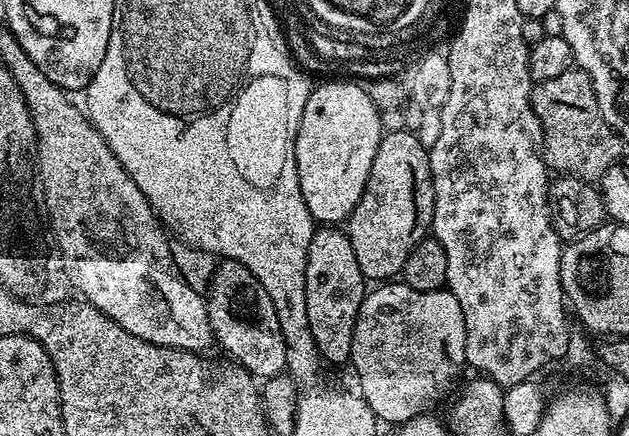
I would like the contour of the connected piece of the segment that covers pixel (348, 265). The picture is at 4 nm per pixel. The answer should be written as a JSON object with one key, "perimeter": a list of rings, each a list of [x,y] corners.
{"perimeter":[[[324,225],[313,230],[310,249],[306,253],[306,317],[310,321],[310,333],[314,333],[316,348],[325,364],[347,364],[351,360],[356,318],[365,294],[366,280],[362,269],[358,269],[358,257],[354,257],[347,234],[336,225]]]}

